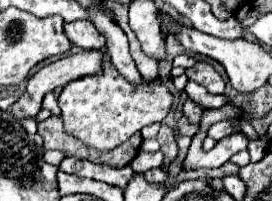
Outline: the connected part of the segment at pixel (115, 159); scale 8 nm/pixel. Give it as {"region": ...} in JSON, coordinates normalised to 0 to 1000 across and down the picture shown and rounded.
{"region":[[[489,667],[467,706],[415,736],[408,756],[349,756],[349,796],[379,806],[379,816],[401,816],[415,836],[452,836],[504,776],[518,697],[526,697],[518,667]]]}

